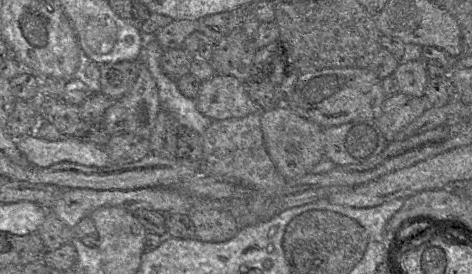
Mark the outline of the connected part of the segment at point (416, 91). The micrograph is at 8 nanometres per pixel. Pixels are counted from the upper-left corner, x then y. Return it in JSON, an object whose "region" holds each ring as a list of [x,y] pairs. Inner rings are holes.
{"region":[[[423,59],[400,62],[393,77],[400,93],[415,97],[424,97],[425,88],[430,79],[427,73],[427,64]]]}

